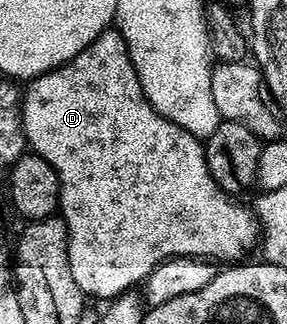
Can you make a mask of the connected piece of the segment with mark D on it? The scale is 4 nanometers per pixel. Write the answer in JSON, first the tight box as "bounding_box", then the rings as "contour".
{"bounding_box":[21,30,259,298],"contour":[[[107,30],[91,46],[87,46],[73,60],[68,60],[61,68],[52,68],[44,72],[36,80],[28,81],[23,92],[23,107],[21,110],[21,122],[25,125],[25,139],[28,147],[36,155],[41,156],[53,167],[55,174],[61,183],[61,203],[59,215],[65,221],[69,231],[69,261],[71,262],[71,275],[75,278],[75,286],[84,292],[86,297],[109,296],[116,298],[130,291],[132,284],[140,285],[151,270],[165,260],[174,258],[204,258],[209,262],[241,262],[253,247],[259,244],[259,221],[252,211],[249,212],[240,204],[240,199],[234,198],[230,193],[222,190],[211,178],[205,161],[205,145],[196,136],[192,136],[187,130],[175,126],[167,118],[163,118],[147,102],[143,90],[139,86],[139,78],[135,74],[135,66],[129,57],[129,51],[125,46],[125,40],[116,30]]]}

